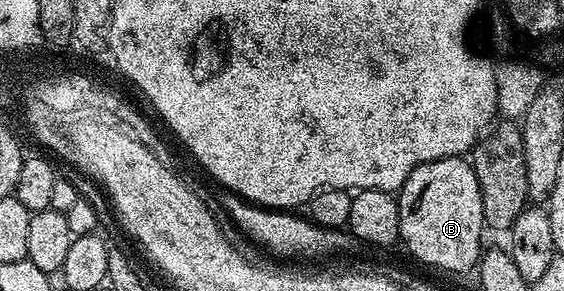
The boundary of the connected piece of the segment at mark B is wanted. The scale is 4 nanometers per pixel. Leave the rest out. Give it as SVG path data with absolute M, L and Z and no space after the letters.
M439 158L433 162L424 162L418 168L410 172L410 176L405 180L403 186L398 191L398 201L400 204L400 242L405 246L418 261L424 266L433 266L436 270L449 270L452 274L460 274L463 270L468 270L477 265L482 257L482 245L480 241L484 238L486 227L484 225L484 213L482 212L482 192L478 188L478 176L474 172L471 161L459 158Z

